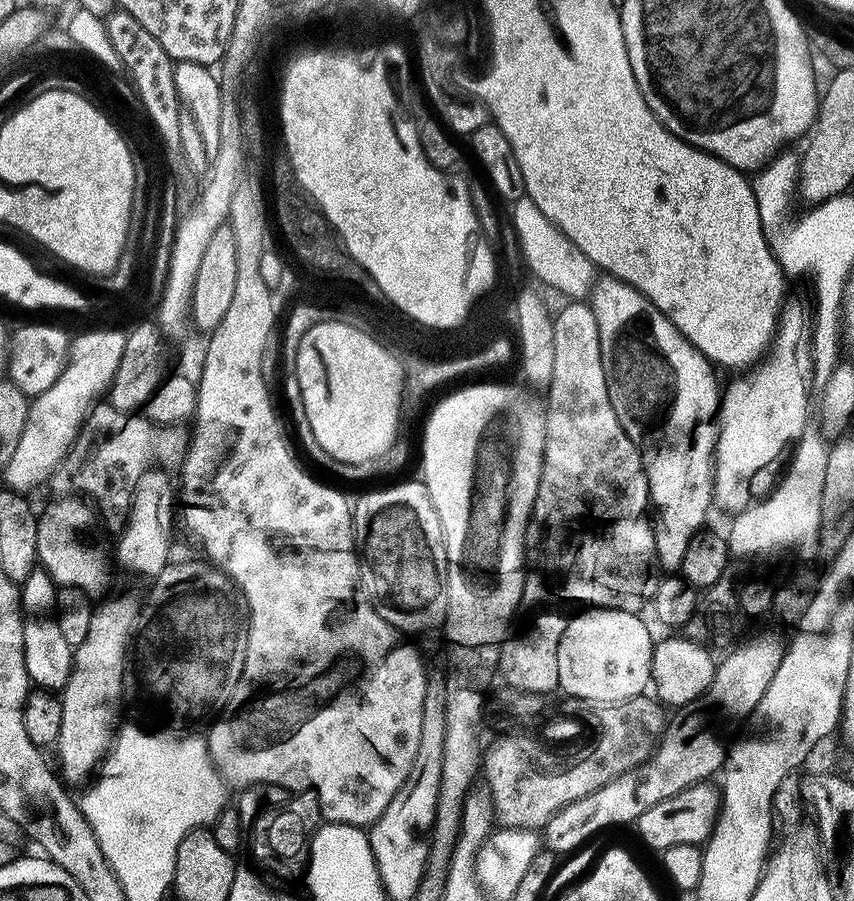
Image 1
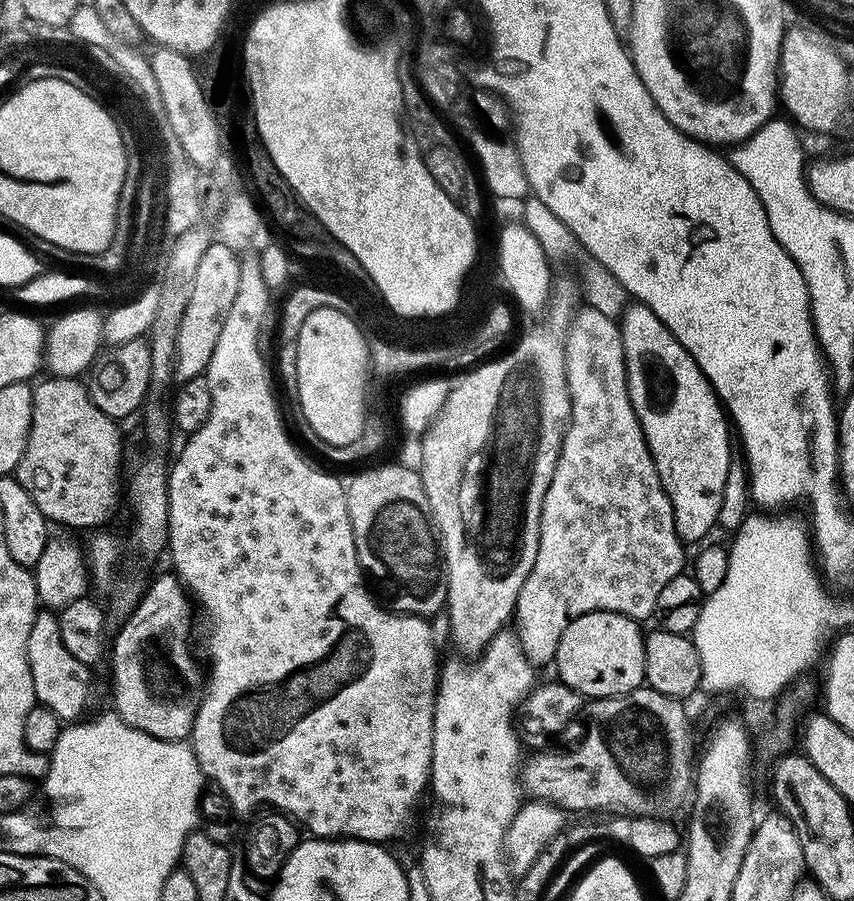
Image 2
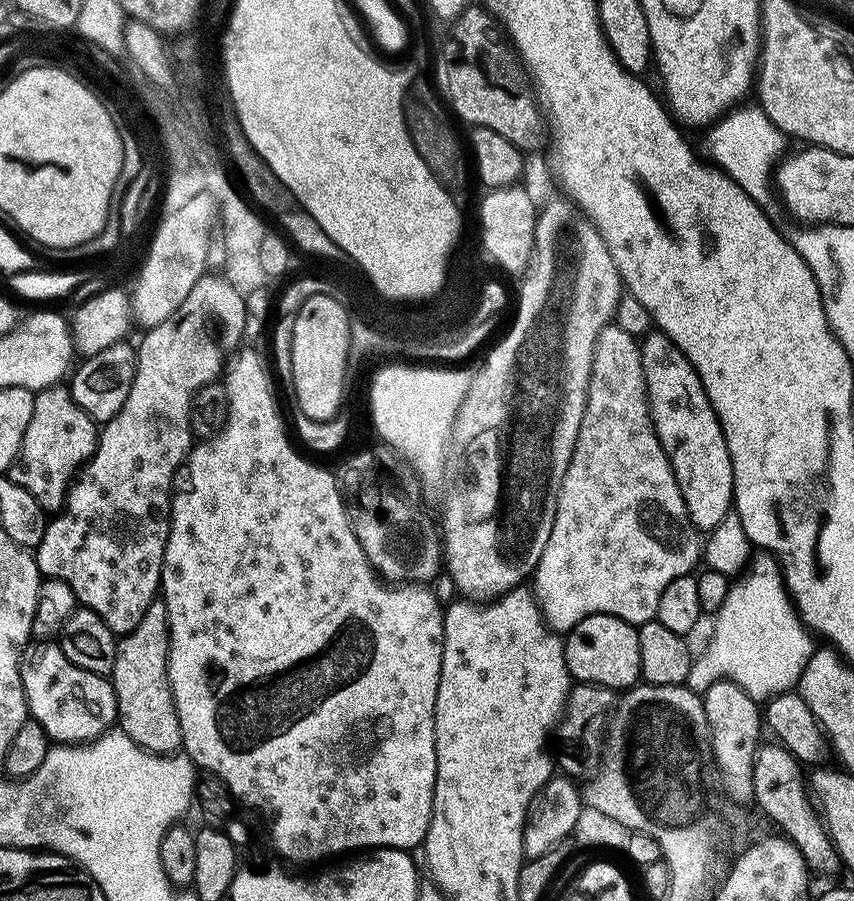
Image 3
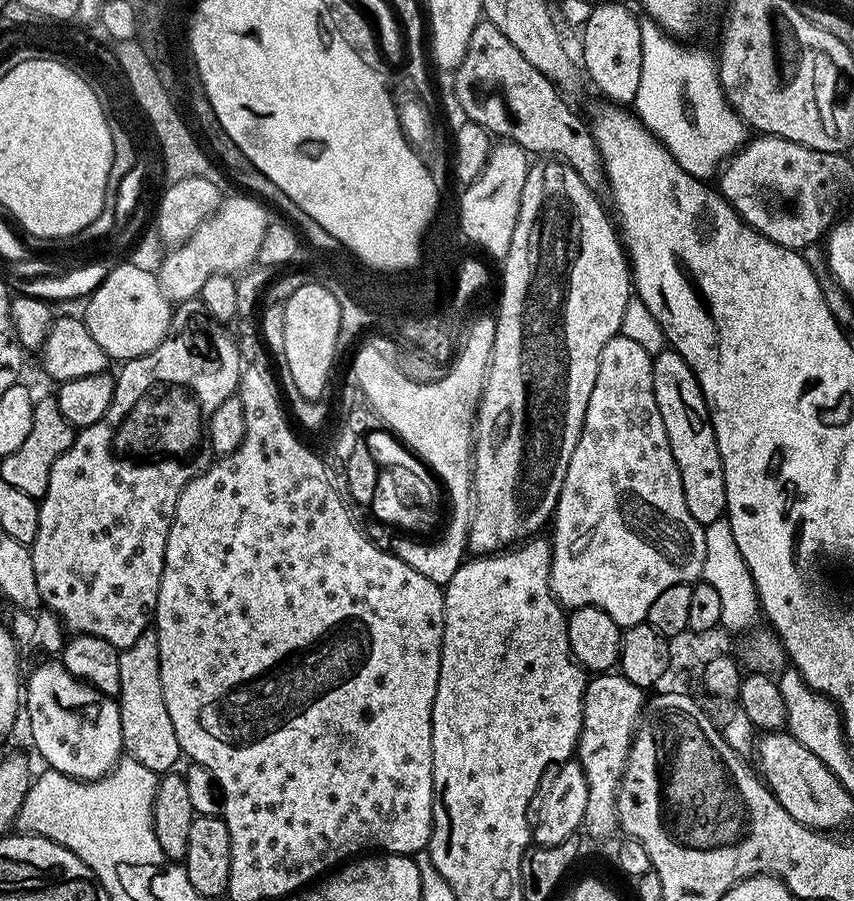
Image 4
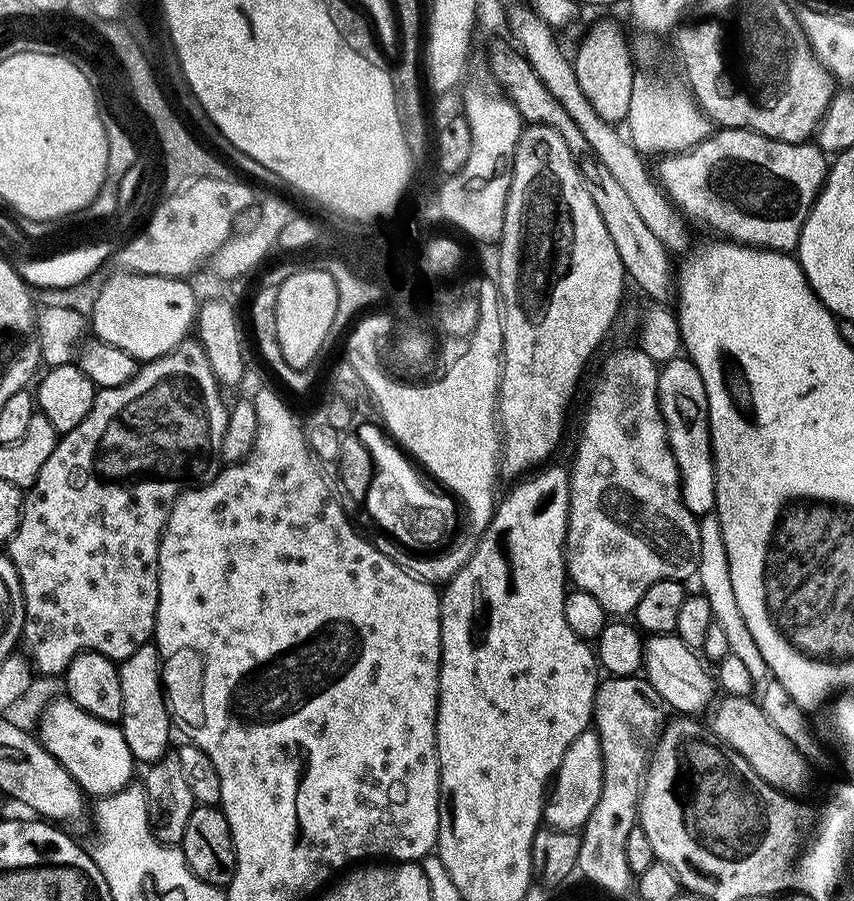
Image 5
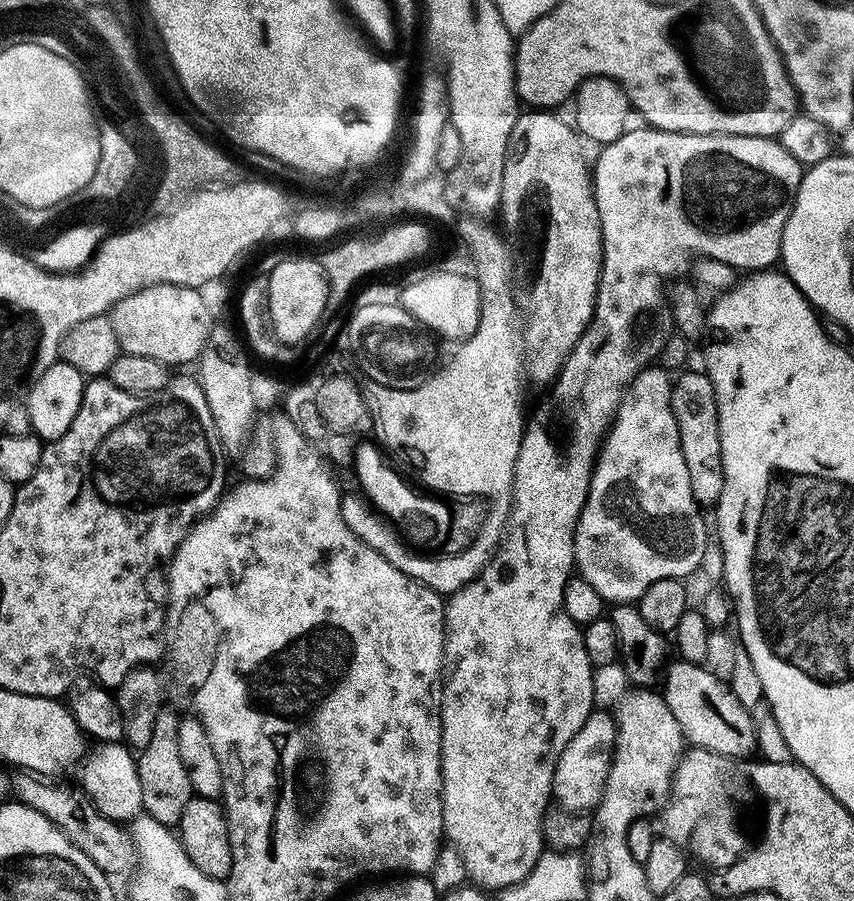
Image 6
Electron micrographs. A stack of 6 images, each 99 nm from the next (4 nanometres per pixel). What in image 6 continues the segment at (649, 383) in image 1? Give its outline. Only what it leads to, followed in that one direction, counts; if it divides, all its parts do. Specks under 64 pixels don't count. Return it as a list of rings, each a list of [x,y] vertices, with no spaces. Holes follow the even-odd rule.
[[[700,370],[688,371],[681,371],[675,377],[672,385],[672,409],[674,418],[678,422],[682,458],[686,458],[686,470],[690,474],[690,494],[694,494],[701,509],[708,510],[722,498],[722,486],[724,485],[722,442],[718,430],[718,406],[714,386],[707,374]]]

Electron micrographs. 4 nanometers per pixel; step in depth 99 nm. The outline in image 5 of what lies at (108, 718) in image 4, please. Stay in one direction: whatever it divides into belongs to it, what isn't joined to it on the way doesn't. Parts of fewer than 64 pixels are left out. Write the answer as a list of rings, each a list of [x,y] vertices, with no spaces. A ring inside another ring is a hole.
[[[61,698],[45,706],[40,716],[38,739],[47,752],[68,771],[70,778],[74,778],[81,792],[89,797],[112,796],[133,783],[134,761],[119,723],[111,724],[102,718],[94,718],[94,714],[86,714],[86,710],[74,706],[72,700]]]

